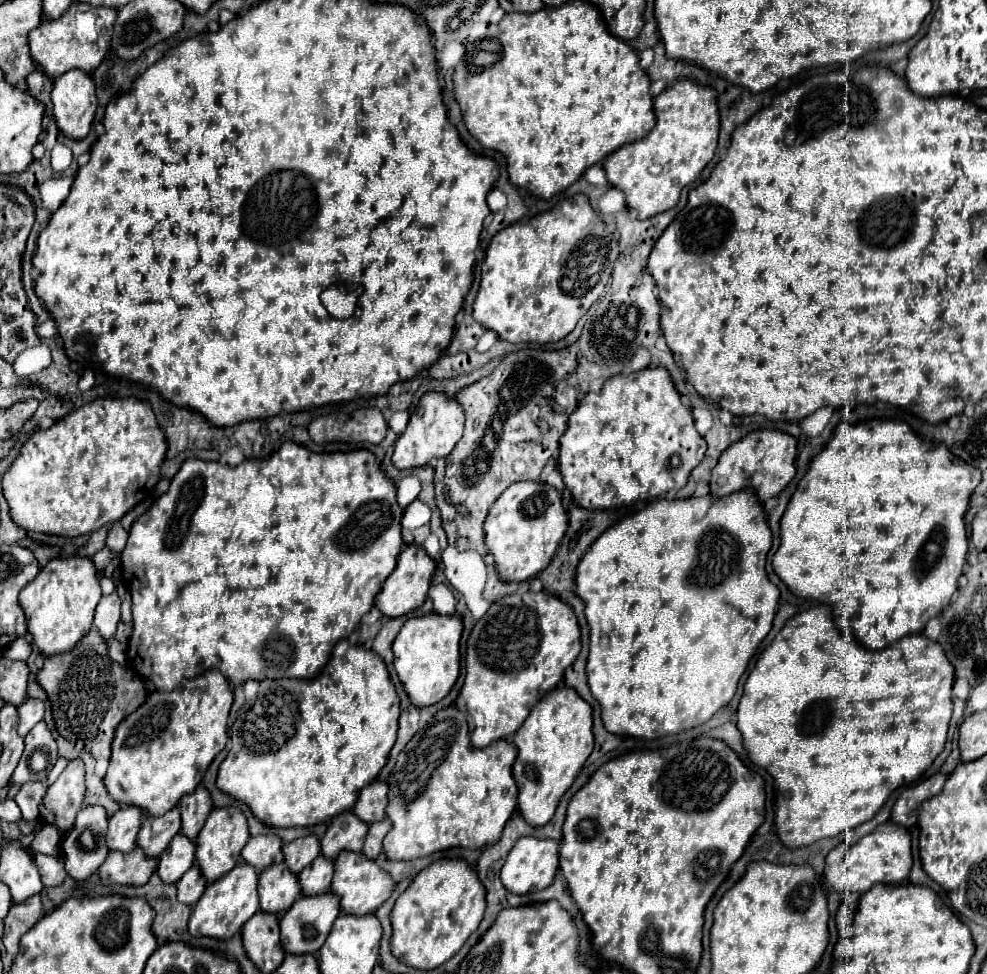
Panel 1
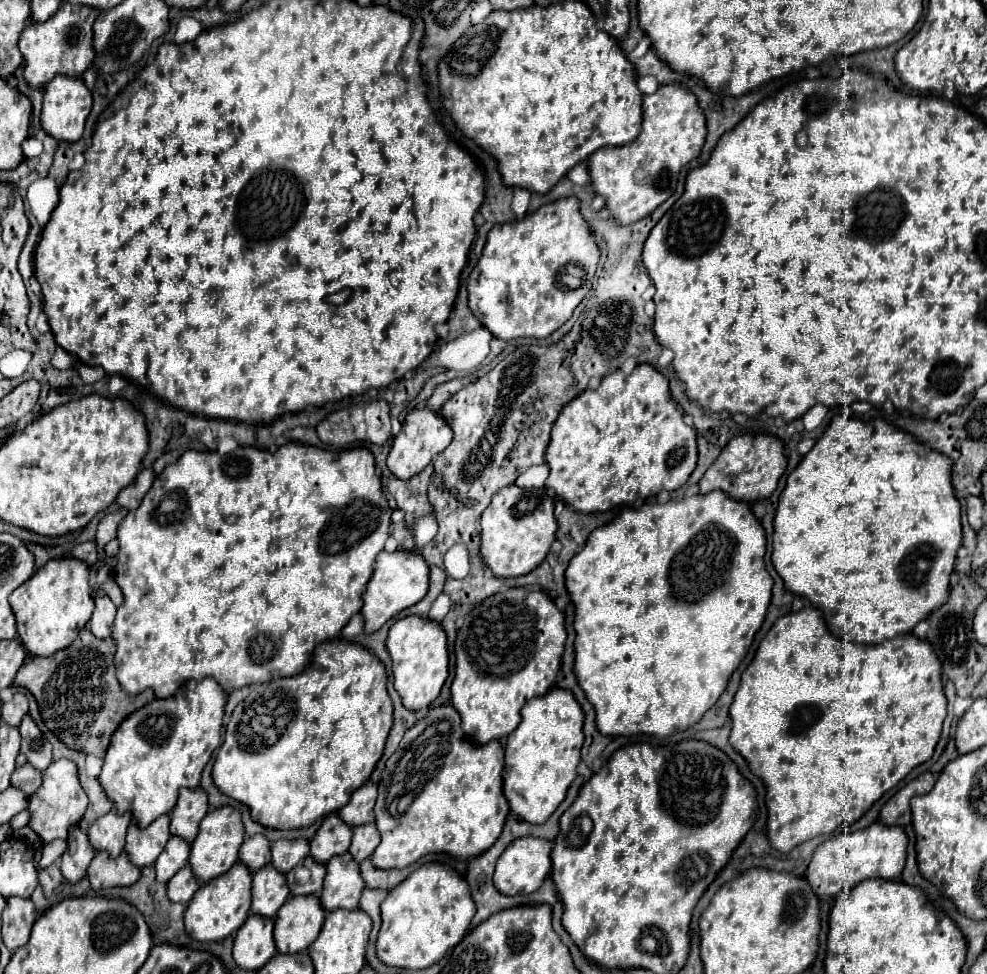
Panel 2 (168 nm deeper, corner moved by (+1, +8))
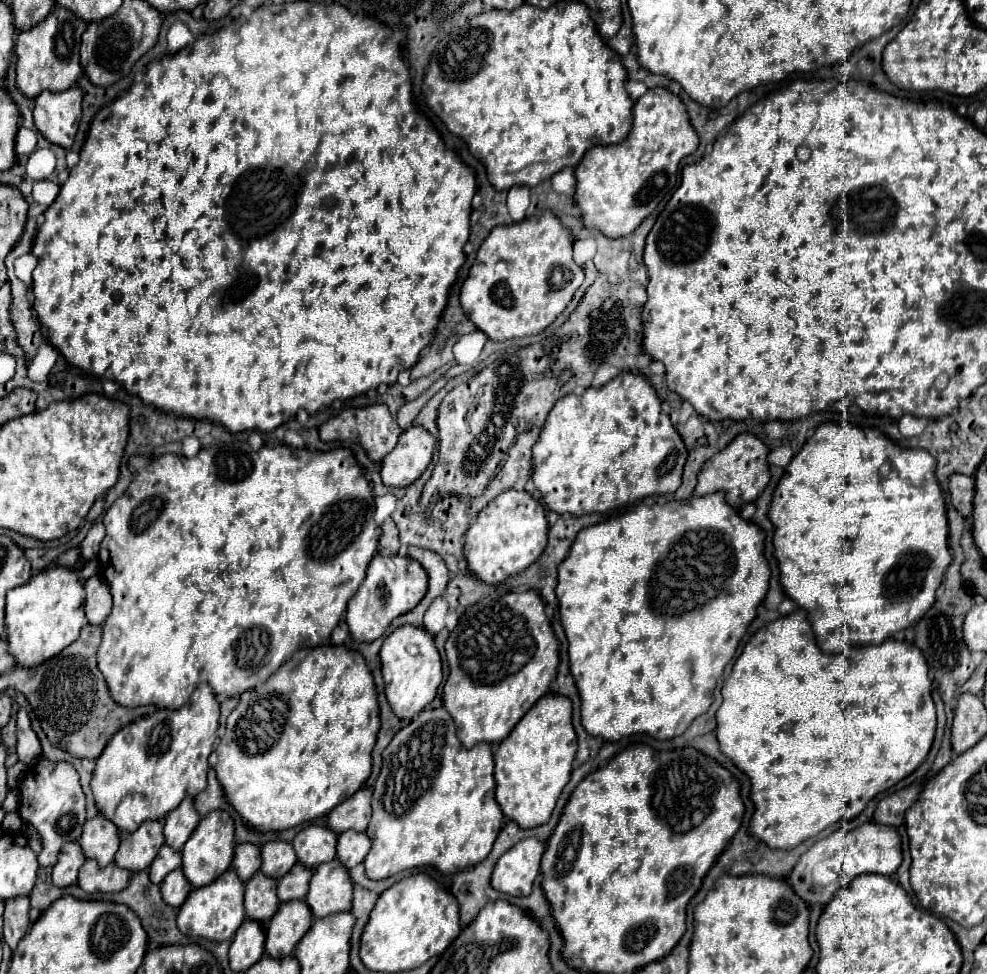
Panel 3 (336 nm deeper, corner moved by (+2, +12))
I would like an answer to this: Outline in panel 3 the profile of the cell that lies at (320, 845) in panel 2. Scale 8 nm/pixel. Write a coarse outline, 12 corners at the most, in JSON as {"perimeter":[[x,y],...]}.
{"perimeter":[[309,825],[291,845],[307,869],[335,857],[337,833]]}

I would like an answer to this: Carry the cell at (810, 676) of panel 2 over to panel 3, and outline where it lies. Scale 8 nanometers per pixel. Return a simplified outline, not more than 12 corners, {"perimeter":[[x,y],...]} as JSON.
{"perimeter":[[761,627],[721,689],[749,833],[793,849],[911,775],[929,667]]}

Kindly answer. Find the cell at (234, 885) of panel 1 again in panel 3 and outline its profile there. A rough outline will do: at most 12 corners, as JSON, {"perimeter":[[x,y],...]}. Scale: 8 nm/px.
{"perimeter":[[233,869],[193,889],[177,915],[183,935],[231,939],[245,919]]}

